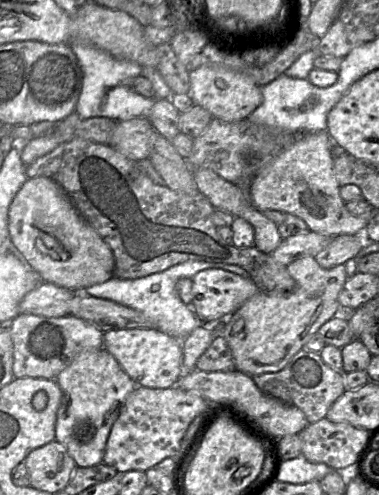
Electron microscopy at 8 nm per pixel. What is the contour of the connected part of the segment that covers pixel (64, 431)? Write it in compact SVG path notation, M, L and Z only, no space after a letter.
M104 347L80 352L55 379L62 390L55 440L66 447L77 467L102 463L112 426L135 382Z

